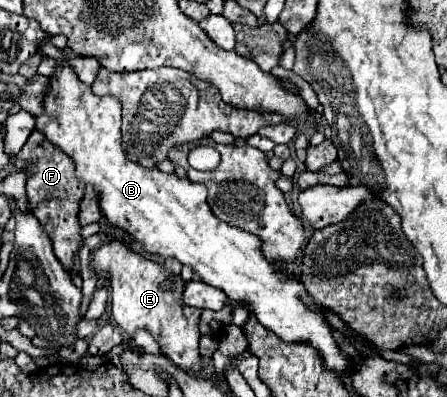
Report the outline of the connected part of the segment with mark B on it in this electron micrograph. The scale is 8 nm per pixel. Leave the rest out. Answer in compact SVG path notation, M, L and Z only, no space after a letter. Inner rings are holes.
M62 66L56 70L50 92L44 98L44 112L36 116L36 128L74 160L76 176L80 182L94 186L98 204L110 224L126 230L150 254L180 260L206 284L224 290L230 300L240 302L244 308L250 306L258 322L282 340L312 344L320 350L326 368L352 370L352 362L338 350L324 314L306 308L306 302L314 300L304 286L292 276L274 270L262 256L260 240L254 234L218 220L206 204L204 186L176 174L164 174L158 168L142 168L126 158L120 146L120 110L118 98L94 96L72 68Z

